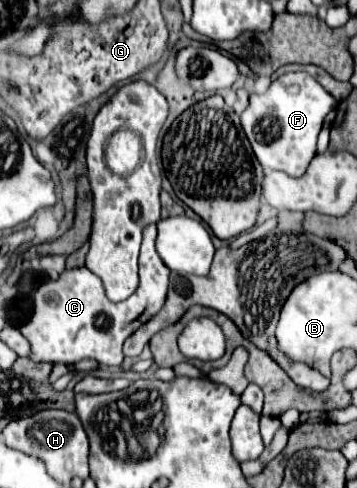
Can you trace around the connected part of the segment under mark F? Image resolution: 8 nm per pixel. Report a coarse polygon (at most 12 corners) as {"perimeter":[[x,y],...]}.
{"perimeter":[[293,72],[241,126],[265,170],[303,176],[337,100]]}

